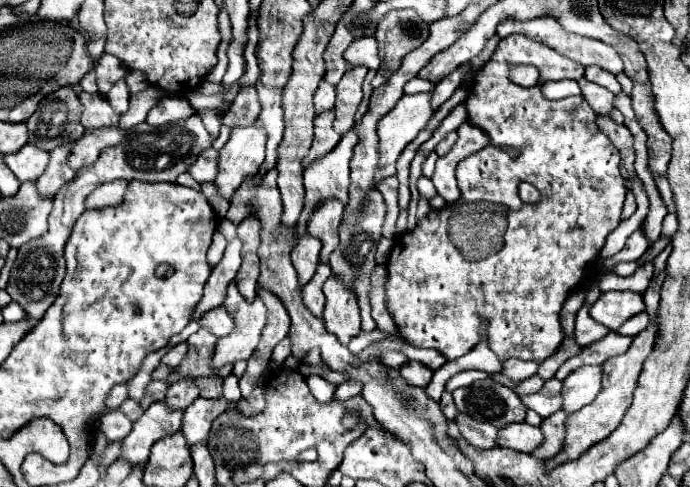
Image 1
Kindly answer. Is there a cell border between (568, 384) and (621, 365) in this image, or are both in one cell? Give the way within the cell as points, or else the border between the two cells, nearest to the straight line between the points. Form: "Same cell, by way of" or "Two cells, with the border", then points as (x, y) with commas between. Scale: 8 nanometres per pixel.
Two cells, with the border (568, 414), (580, 411), (597, 398), (599, 391), (601, 391), (602, 366)

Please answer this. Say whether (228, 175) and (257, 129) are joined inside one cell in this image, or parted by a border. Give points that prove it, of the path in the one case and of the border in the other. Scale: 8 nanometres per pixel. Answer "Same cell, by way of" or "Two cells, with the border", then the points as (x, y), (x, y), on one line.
Same cell, by way of (243, 153)

